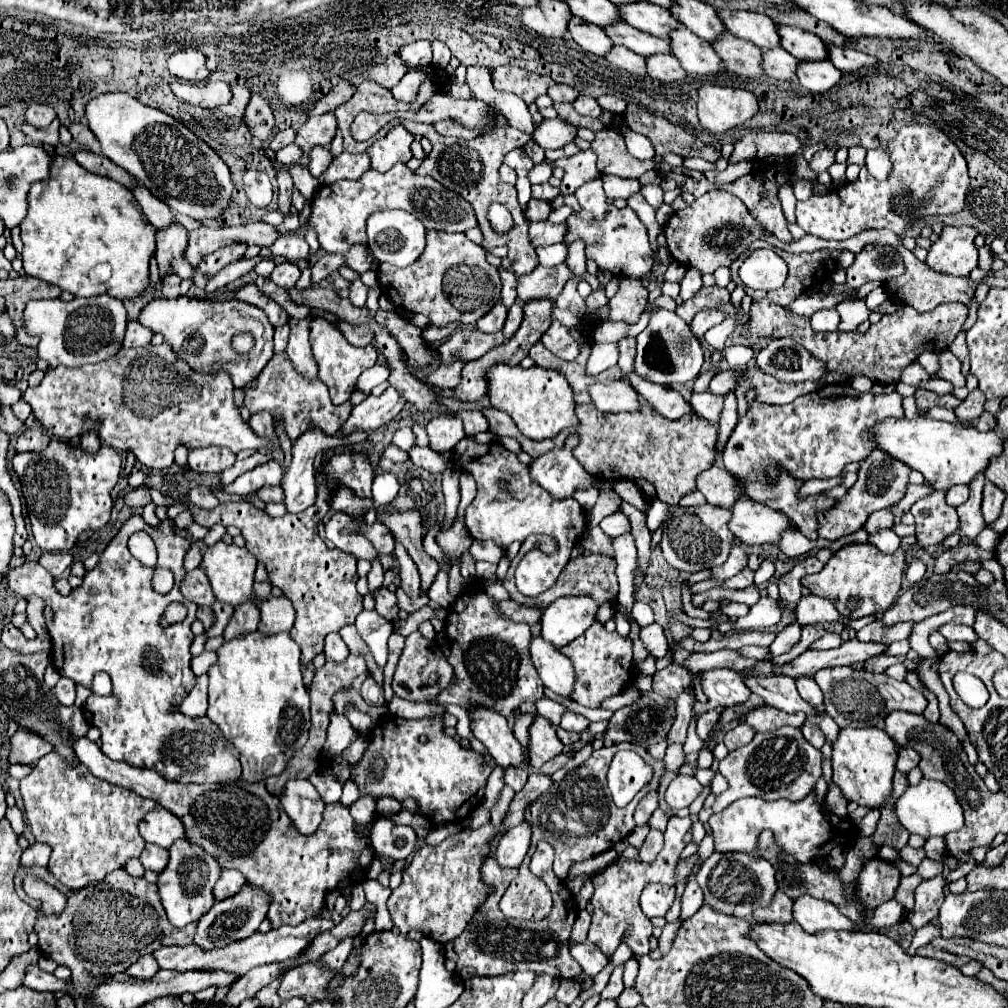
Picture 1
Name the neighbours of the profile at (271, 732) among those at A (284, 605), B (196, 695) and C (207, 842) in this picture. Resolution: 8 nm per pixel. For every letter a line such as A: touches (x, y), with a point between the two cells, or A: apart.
A: touches (273, 633)
B: touches (207, 694)
C: touches (249, 781)

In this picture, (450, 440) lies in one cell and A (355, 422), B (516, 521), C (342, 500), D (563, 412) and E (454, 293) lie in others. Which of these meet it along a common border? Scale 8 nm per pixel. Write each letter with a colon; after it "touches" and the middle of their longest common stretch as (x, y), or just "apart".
A: apart
B: touches (457, 443)
C: apart
D: apart
E: apart

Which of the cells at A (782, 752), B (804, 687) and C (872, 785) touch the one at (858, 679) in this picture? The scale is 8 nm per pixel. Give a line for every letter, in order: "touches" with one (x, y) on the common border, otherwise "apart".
A: apart
B: touches (821, 690)
C: touches (863, 726)

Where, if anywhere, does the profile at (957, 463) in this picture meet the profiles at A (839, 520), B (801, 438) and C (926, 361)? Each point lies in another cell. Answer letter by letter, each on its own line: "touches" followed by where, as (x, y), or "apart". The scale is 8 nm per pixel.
A: touches (892, 458)
B: touches (882, 420)
C: apart

